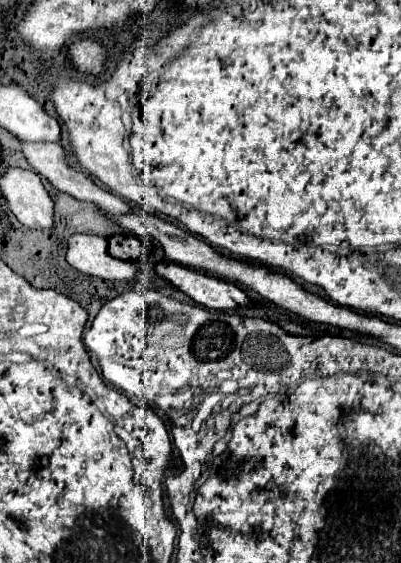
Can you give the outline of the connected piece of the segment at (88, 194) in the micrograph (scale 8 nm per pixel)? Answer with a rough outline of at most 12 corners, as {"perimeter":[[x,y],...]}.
{"perimeter":[[24,143],[28,163],[58,191],[110,215],[132,213],[68,163],[58,143]]}

